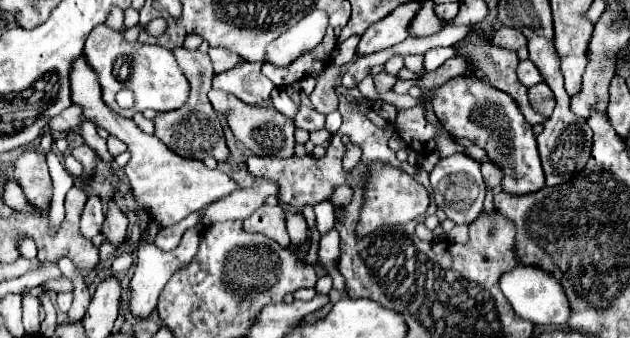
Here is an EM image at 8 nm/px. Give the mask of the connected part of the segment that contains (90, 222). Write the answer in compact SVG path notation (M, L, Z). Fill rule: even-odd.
M92 195L92 197L88 197L86 207L82 211L82 221L80 221L82 235L86 239L92 239L94 235L98 235L102 221L104 221L104 203L98 195Z

